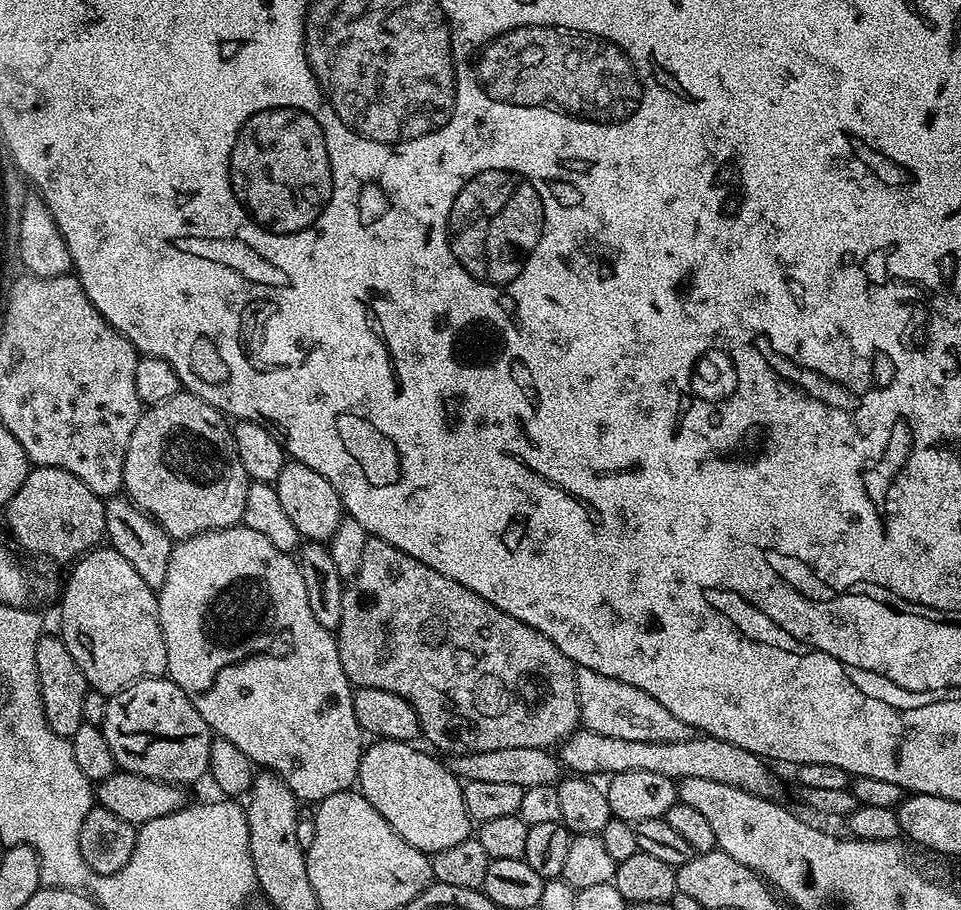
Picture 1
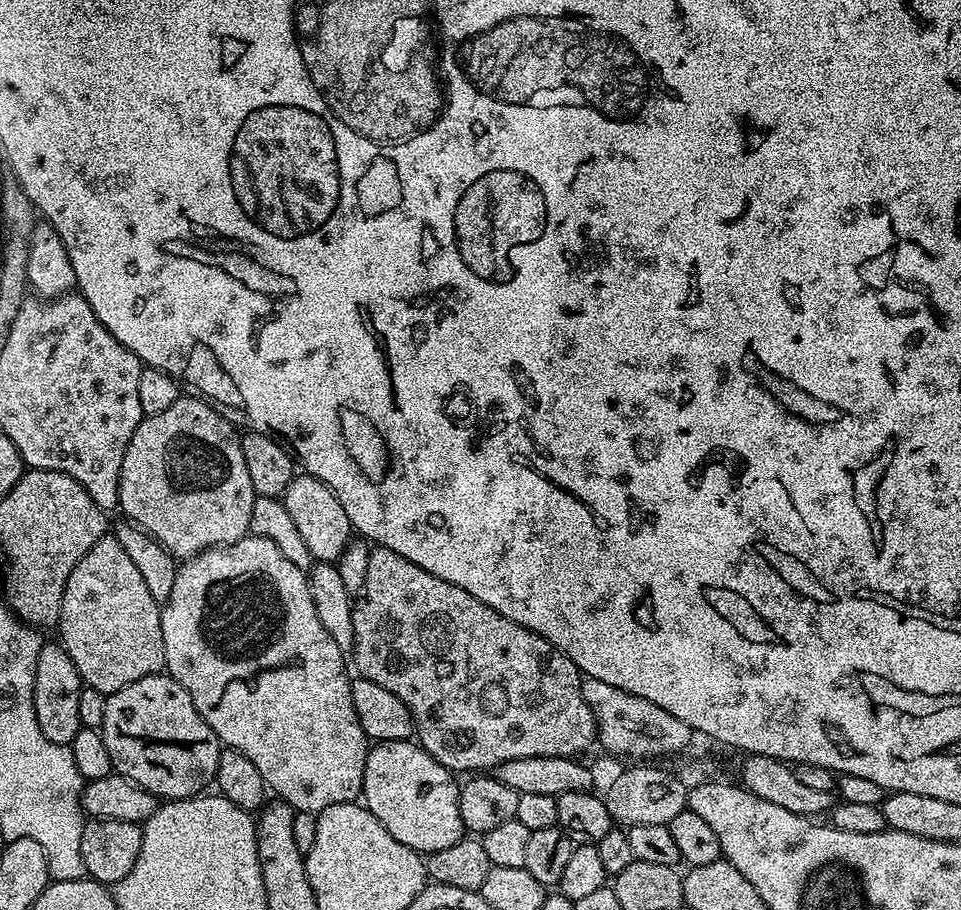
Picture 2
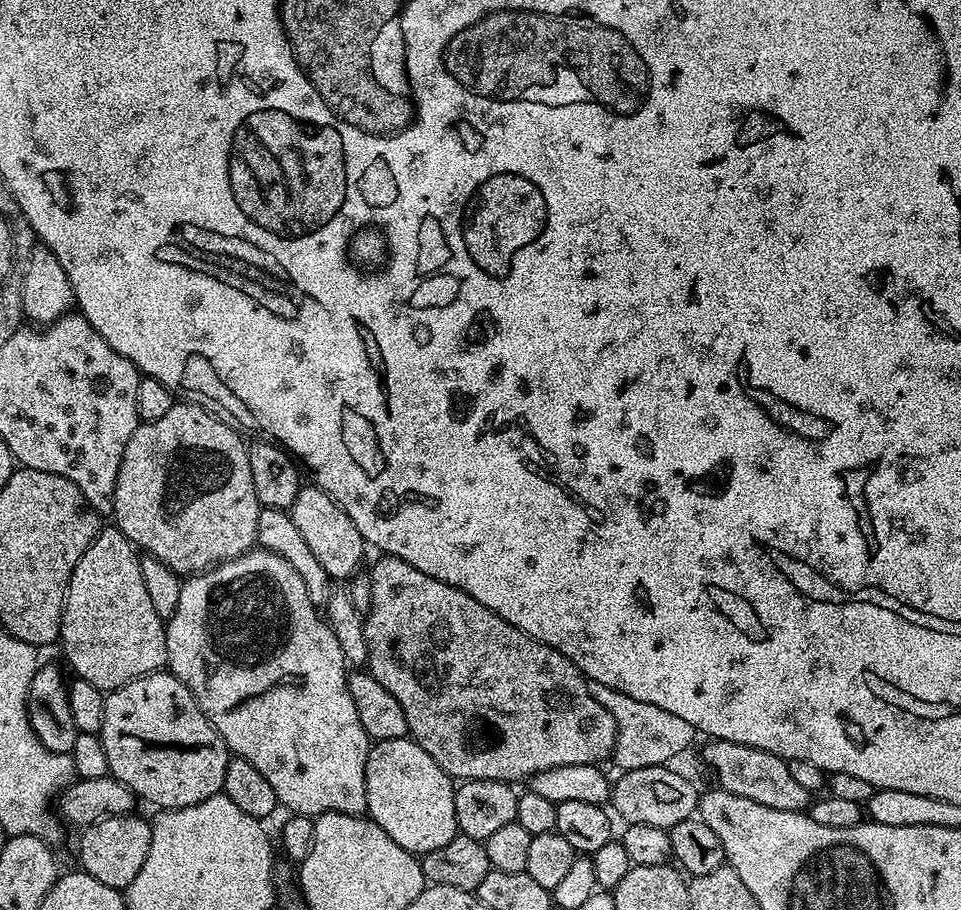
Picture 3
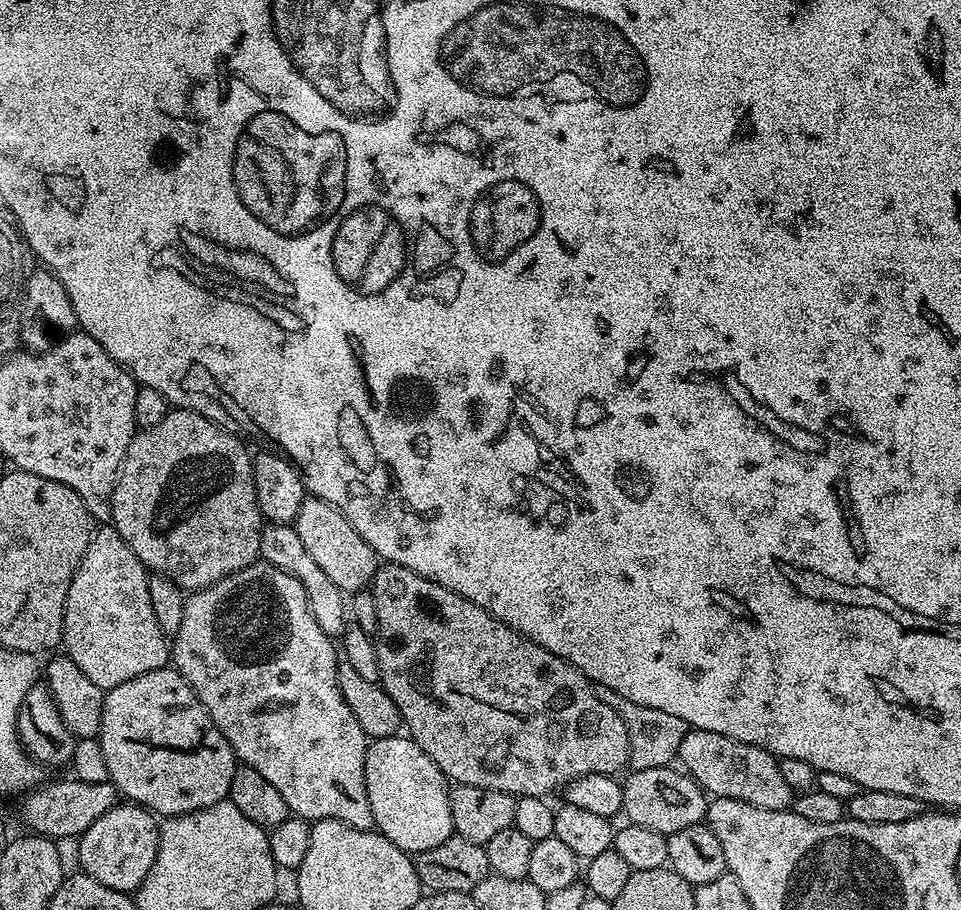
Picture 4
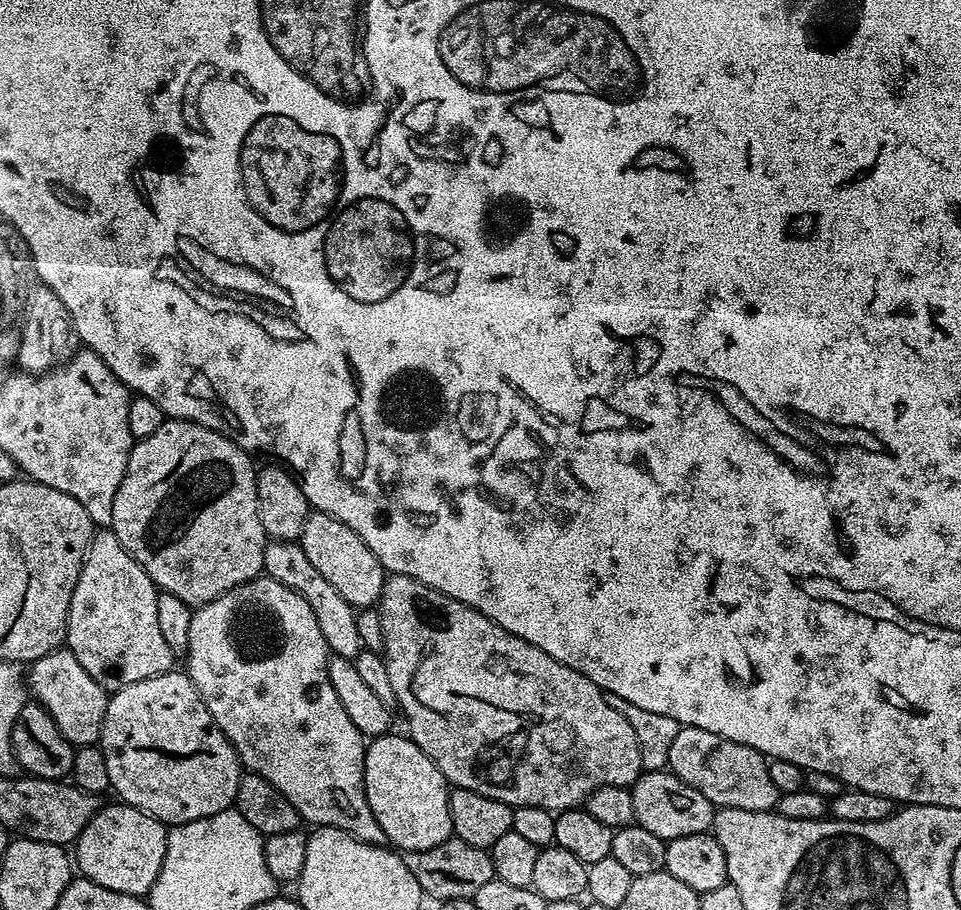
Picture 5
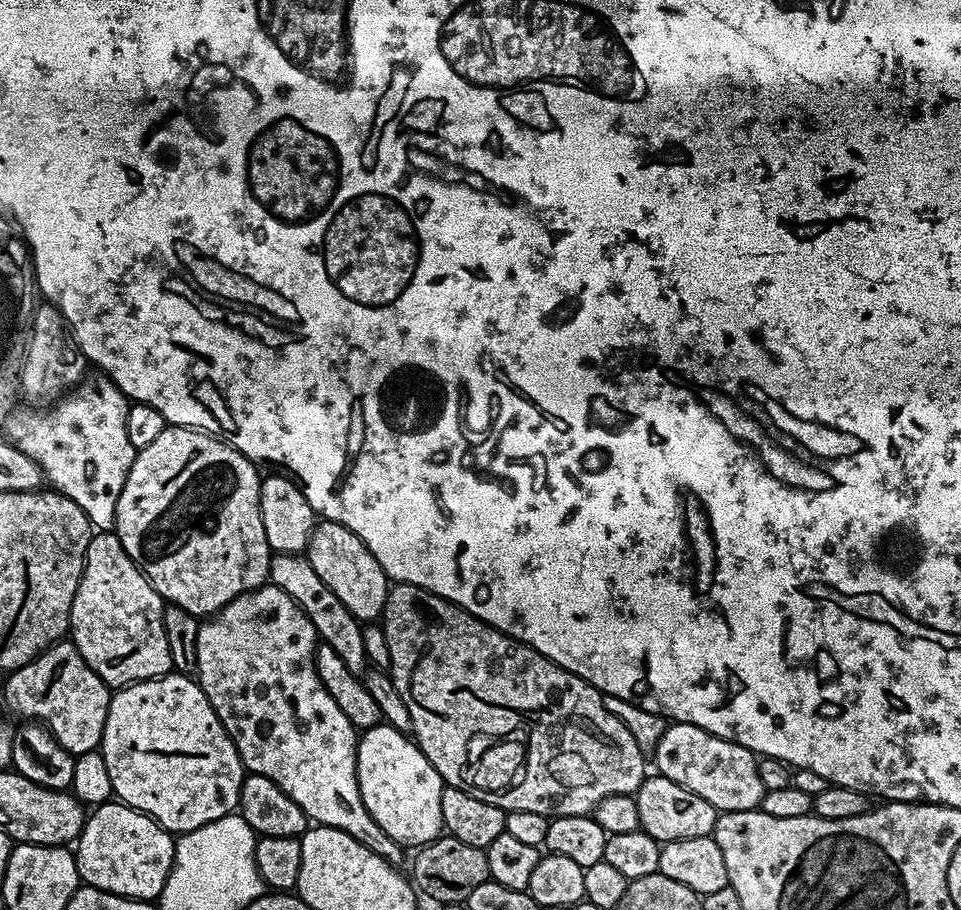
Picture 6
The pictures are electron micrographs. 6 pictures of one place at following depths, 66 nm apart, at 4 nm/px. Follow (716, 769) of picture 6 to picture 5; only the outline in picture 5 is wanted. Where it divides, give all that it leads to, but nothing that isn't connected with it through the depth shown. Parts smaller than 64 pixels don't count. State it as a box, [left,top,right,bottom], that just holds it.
[667,727,778,812]

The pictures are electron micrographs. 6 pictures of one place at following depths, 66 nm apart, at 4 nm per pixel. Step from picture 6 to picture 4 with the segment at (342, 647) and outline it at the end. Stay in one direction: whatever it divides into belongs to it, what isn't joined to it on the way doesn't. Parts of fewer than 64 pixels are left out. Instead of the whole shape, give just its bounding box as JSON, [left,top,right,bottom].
[259,522,346,637]

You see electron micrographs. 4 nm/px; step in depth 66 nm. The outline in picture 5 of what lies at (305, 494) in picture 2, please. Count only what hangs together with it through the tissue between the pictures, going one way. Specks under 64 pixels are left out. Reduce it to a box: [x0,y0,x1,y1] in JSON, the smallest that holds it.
[298,511,386,610]

